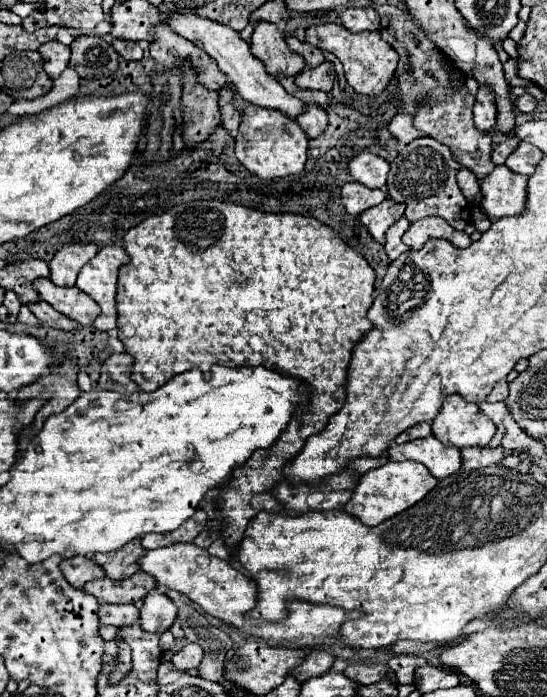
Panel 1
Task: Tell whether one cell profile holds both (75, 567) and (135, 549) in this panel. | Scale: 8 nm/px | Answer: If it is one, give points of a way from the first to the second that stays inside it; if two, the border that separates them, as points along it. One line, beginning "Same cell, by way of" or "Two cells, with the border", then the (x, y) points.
Two cells, with the border (91, 557), (92, 560), (97, 565), (99, 565), (99, 567), (102, 567), (105, 570), (106, 576)

